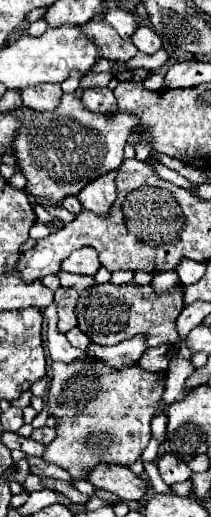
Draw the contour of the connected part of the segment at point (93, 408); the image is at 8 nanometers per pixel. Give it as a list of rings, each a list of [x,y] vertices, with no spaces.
[[[96,359],[72,365],[52,363],[48,411],[58,417],[58,437],[46,445],[42,459],[60,465],[76,481],[98,463],[132,465],[150,441],[150,419],[160,411],[164,375],[144,371],[140,365],[114,371]]]

